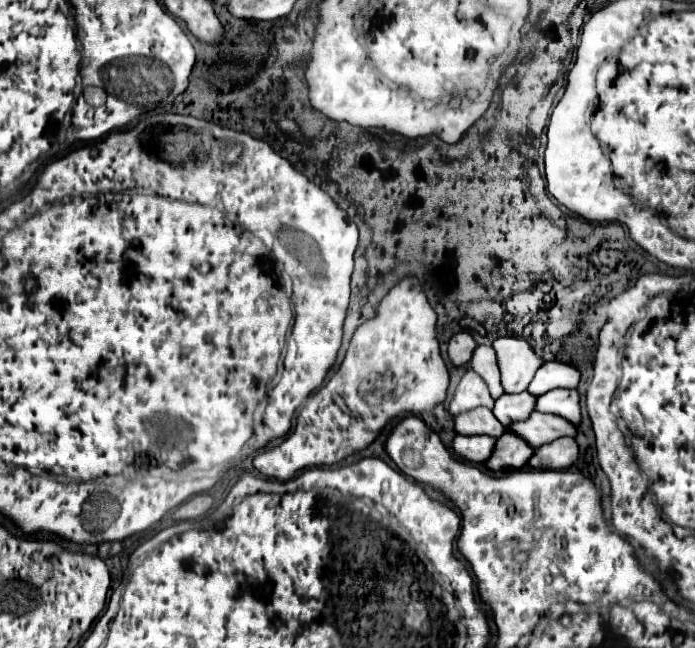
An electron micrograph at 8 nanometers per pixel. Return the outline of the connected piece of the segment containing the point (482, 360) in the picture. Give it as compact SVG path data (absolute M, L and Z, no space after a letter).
M478 346L474 356L472 356L472 362L470 362L470 368L476 370L488 384L490 388L490 394L494 398L502 396L504 394L504 388L500 384L500 370L498 370L498 360L496 360L496 352L492 346Z

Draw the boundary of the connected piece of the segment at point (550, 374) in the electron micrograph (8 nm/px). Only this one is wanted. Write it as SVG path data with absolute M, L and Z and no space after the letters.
M544 362L532 384L528 386L528 392L532 392L534 396L546 394L554 388L576 388L580 384L580 370L572 364L564 364L564 362Z

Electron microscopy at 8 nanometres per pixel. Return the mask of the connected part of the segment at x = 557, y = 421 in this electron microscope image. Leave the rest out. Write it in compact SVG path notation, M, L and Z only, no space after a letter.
M532 412L532 416L528 420L510 424L510 426L506 426L506 430L516 432L528 444L542 446L542 444L548 444L548 442L562 438L562 436L576 436L578 426L568 422L566 418L556 416L556 414Z

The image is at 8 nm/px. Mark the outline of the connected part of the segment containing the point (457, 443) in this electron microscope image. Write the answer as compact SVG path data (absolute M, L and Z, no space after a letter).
M456 436L452 446L468 462L482 464L484 460L488 460L488 456L492 456L494 444L496 444L496 438L492 436Z

